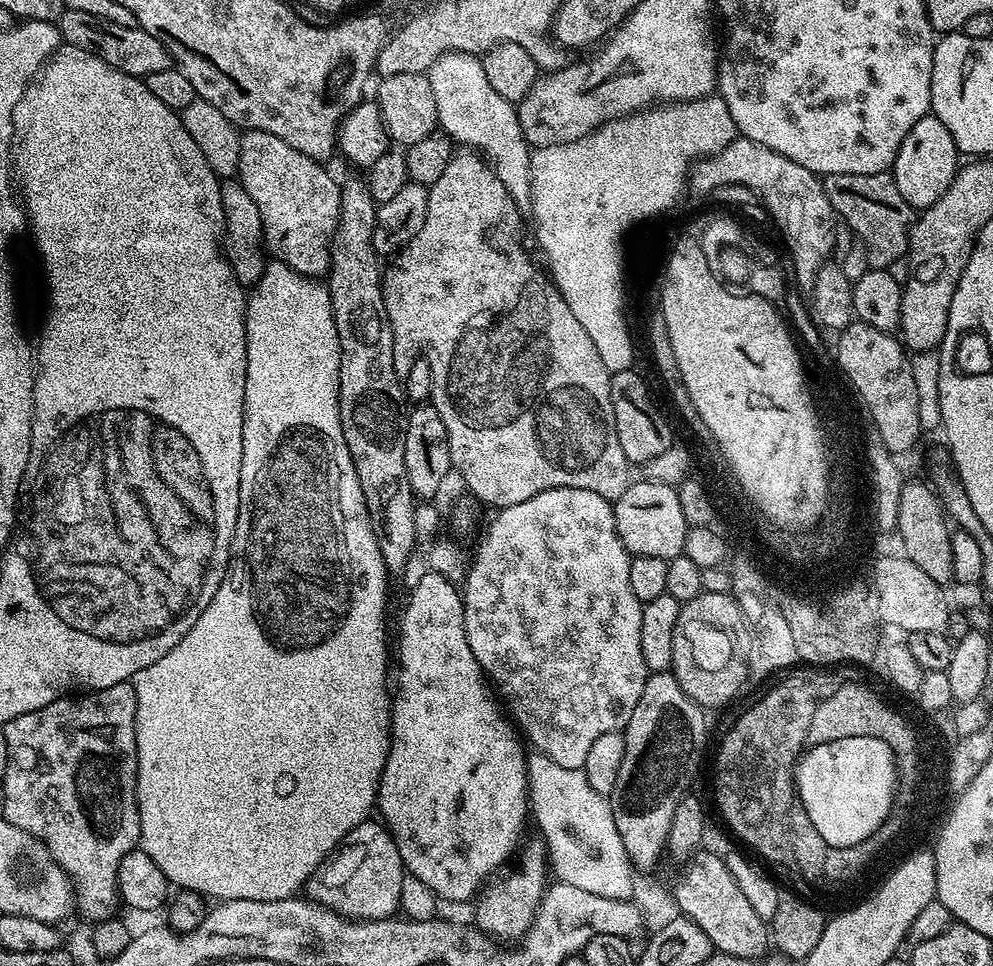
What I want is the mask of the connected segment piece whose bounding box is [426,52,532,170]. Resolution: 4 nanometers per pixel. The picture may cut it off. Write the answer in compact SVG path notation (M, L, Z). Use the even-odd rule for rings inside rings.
M448 52L448 60L438 60L440 64L432 63L436 72L429 68L426 75L434 90L439 127L455 143L480 151L494 170L516 168L516 164L527 168L532 150L521 133L515 105L502 98L487 81L483 61L469 52Z

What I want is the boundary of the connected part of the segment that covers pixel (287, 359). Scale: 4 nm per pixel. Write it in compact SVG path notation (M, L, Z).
M279 262L265 263L262 278L251 289L246 300L246 394L244 395L244 421L242 422L242 470L240 471L240 509L236 519L234 538L228 555L228 571L224 580L218 586L214 598L210 598L210 606L202 610L198 622L190 626L190 630L180 639L178 646L154 666L146 666L134 678L136 690L136 805L140 815L140 843L139 847L166 874L169 885L177 889L188 888L191 892L198 892L205 898L217 896L217 901L226 900L290 900L297 895L296 892L307 885L308 880L315 874L317 868L329 859L339 849L344 836L350 834L357 826L369 819L368 811L373 811L376 804L376 794L380 790L380 775L384 769L384 763L388 757L388 745L390 743L390 684L388 688L388 640L384 637L384 607L388 604L388 579L390 573L384 564L382 550L378 550L378 542L374 538L372 519L368 516L368 507L362 494L362 486L358 482L356 467L352 461L350 450L346 446L346 438L342 434L342 422L340 421L340 343L338 342L338 330L332 313L332 303L327 287L319 279L303 276L290 266Z

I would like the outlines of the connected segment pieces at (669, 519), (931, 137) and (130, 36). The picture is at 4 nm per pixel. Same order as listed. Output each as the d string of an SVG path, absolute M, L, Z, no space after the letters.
M643 478L629 483L627 490L614 502L612 513L620 540L632 556L649 556L670 561L681 555L689 525L683 516L677 489L671 484L655 484Z
M935 115L923 116L917 124L902 138L896 152L896 161L892 163L890 175L896 183L896 196L904 199L909 209L923 210L931 206L950 186L958 171L958 149L950 130L942 126Z
M65 8L58 21L58 36L64 44L78 46L78 50L86 50L86 54L95 54L102 58L114 70L122 70L122 74L139 76L158 74L158 70L173 67L174 57L168 53L168 47L154 34L146 34L139 26L127 28L118 26L118 22L106 22L102 18L94 18L94 14L82 14L82 10Z

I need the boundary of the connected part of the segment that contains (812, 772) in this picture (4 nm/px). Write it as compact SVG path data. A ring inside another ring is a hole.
M878 738L826 741L816 748L810 748L796 761L795 790L805 814L828 848L853 847L872 836L893 811L893 800L898 795L896 759L892 757L890 746L886 746L886 742L878 742Z

